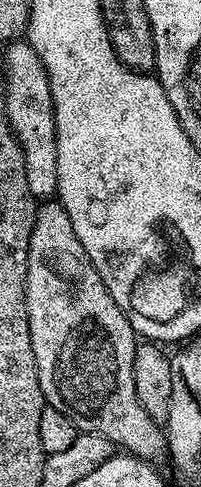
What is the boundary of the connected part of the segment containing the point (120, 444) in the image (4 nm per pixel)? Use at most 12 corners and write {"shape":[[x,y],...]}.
{"shape":[[60,201],[38,206],[27,321],[46,404],[169,463],[138,336]]}

